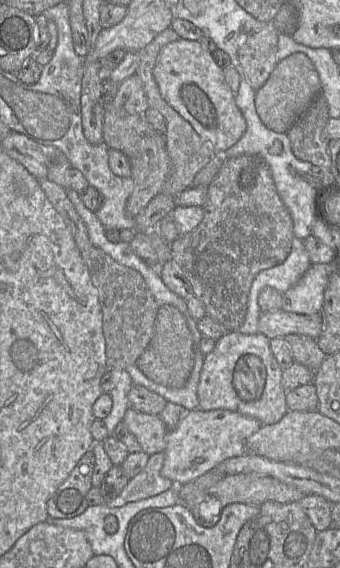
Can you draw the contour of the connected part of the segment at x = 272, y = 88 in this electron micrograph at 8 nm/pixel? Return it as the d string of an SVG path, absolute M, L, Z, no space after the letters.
M300 52L277 62L265 84L255 92L255 108L262 123L277 133L287 133L300 115L321 94L321 82L312 61Z

